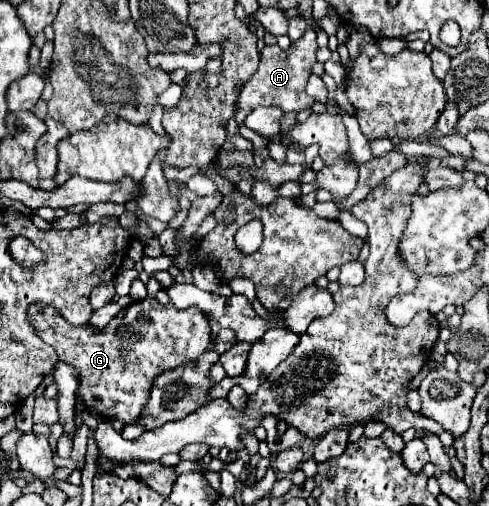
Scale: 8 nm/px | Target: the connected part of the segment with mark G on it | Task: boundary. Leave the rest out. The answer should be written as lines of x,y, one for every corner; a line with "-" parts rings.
149,295
143,301
131,303
129,309
119,311
103,329
93,325
73,327
59,315
59,311
37,303
29,307
29,317
39,337
55,347
59,361
77,367
77,399
87,409
97,409
95,413
119,419
125,425
141,419
141,411
149,401
149,387
153,387
153,379
157,379
161,371
169,371
181,363
189,363
189,359
197,359
197,355
209,347
211,339
209,321
199,309
191,307
181,311
171,303
161,305

